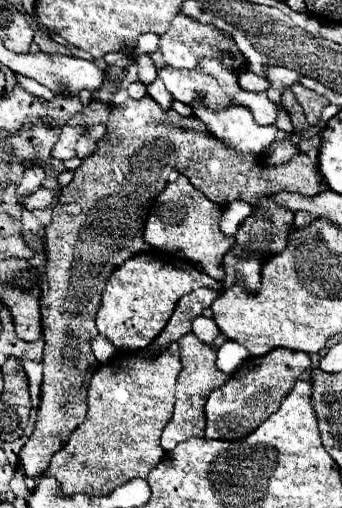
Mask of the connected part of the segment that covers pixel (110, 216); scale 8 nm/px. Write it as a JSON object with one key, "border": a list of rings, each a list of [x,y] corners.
{"border":[[[143,96],[141,100],[127,100],[123,104],[117,104],[111,108],[109,112],[109,120],[107,120],[107,132],[105,136],[99,140],[97,144],[97,150],[93,156],[89,156],[87,160],[83,160],[83,164],[75,170],[73,174],[73,180],[69,186],[65,186],[59,194],[57,194],[57,200],[53,204],[53,214],[51,214],[51,224],[45,226],[45,232],[43,232],[43,250],[45,256],[47,256],[47,264],[45,264],[45,272],[47,272],[47,284],[49,288],[43,292],[41,296],[41,322],[43,322],[43,338],[45,338],[45,354],[43,354],[43,382],[41,382],[41,404],[39,404],[39,414],[37,414],[37,422],[35,422],[35,430],[31,434],[31,438],[27,440],[27,444],[21,448],[21,454],[19,454],[19,466],[23,468],[23,472],[27,476],[39,476],[47,470],[49,462],[51,462],[51,456],[55,452],[59,452],[59,448],[63,448],[63,444],[67,444],[67,438],[69,434],[85,420],[85,412],[87,412],[87,388],[89,388],[89,382],[91,382],[91,376],[95,372],[95,366],[99,366],[99,362],[95,360],[93,352],[91,352],[91,336],[97,334],[97,328],[95,328],[95,314],[97,314],[97,308],[101,304],[101,292],[105,288],[105,282],[109,278],[109,274],[113,272],[113,268],[117,268],[119,264],[123,264],[123,260],[139,254],[139,252],[147,252],[149,246],[143,242],[143,228],[145,228],[145,220],[149,216],[149,210],[151,210],[151,204],[155,204],[157,196],[161,194],[161,190],[165,188],[167,184],[167,176],[171,170],[177,170],[177,172],[183,172],[189,182],[199,190],[203,192],[211,202],[219,204],[219,206],[227,206],[231,204],[233,200],[243,200],[247,204],[255,204],[261,196],[269,196],[269,194],[275,194],[275,192],[299,192],[303,196],[313,196],[321,190],[321,176],[317,172],[317,164],[307,156],[307,154],[295,154],[289,162],[285,164],[267,164],[265,162],[265,156],[239,156],[237,152],[231,152],[231,148],[227,148],[221,140],[215,140],[215,136],[211,136],[207,132],[207,128],[203,128],[203,122],[197,118],[197,116],[181,116],[177,114],[175,110],[169,110],[169,112],[163,112],[163,108],[159,108],[159,104],[155,104],[155,100],[151,100],[151,96]]]}

